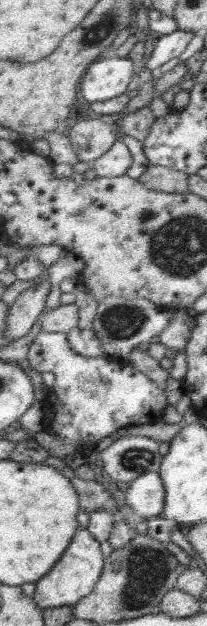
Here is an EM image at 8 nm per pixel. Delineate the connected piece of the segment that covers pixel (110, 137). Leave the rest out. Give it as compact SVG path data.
M102 117L76 124L70 138L82 161L92 163L109 153L117 143L115 127L102 121Z

